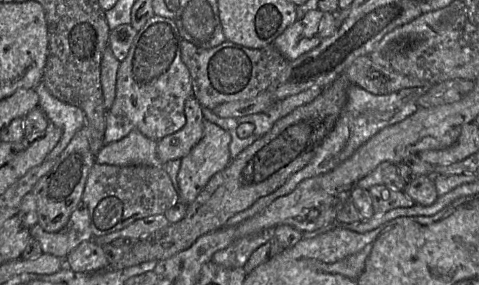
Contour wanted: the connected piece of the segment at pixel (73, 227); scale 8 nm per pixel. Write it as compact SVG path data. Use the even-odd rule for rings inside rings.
M82 201L70 215L64 228L55 233L49 233L37 223L30 229L30 236L39 242L42 253L60 258L66 258L80 243L91 240L93 234L90 229L90 216L88 206Z

